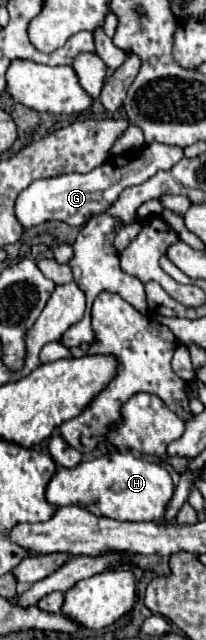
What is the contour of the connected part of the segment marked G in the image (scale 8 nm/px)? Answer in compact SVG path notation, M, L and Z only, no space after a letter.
M148 143L134 153L110 157L100 169L94 169L90 173L84 173L84 175L72 173L72 175L58 175L52 179L34 181L28 189L24 189L18 195L16 217L24 227L42 225L46 221L64 221L68 225L80 227L86 223L86 219L104 213L116 201L116 197L122 189L140 185L140 183L148 181L152 175L156 175L158 171L172 169L182 157L184 157L184 151L180 147Z

